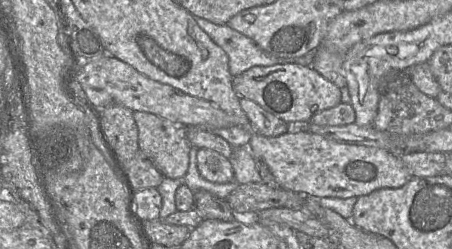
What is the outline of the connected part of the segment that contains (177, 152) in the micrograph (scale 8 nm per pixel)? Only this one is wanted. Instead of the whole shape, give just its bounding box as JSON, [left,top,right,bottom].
[133,111,191,178]

